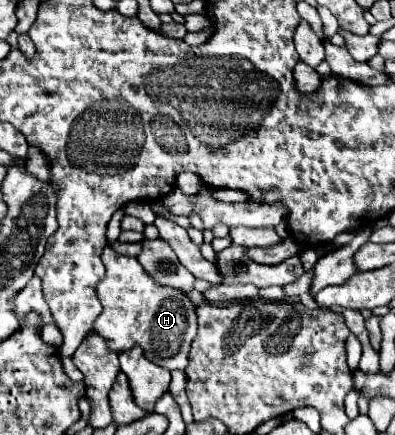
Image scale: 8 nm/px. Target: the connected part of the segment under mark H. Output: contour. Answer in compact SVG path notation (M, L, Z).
M110 246L104 248L102 252L102 262L106 266L106 278L96 286L98 298L102 302L102 314L94 322L94 330L108 340L112 350L122 352L132 346L142 346L144 354L148 360L152 360L158 366L164 366L168 370L184 370L188 364L188 352L190 344L198 334L198 318L196 318L196 306L188 298L186 292L170 288L170 286L160 286L156 284L150 274L144 274L144 268L136 258L130 256L118 256Z

